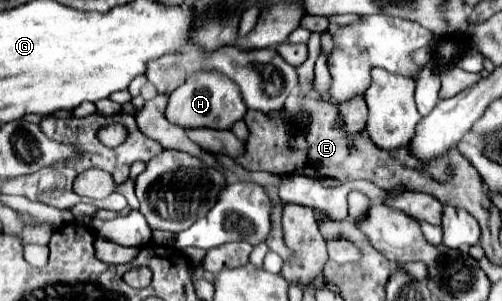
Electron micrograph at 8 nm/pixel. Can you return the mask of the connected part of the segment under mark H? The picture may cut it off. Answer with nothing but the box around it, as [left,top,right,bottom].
[167,72,247,130]

